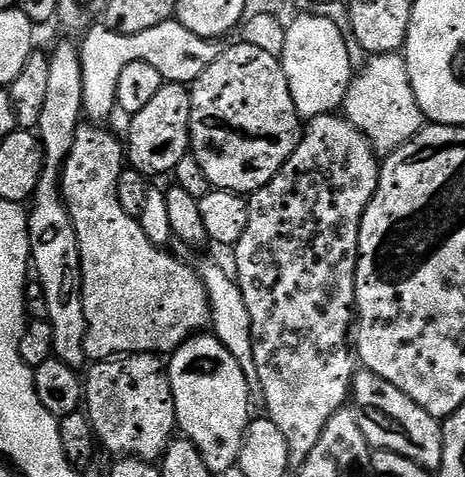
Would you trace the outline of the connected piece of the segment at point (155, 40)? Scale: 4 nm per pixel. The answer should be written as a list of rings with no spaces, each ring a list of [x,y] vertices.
[[[169,18],[143,33],[117,33],[105,25],[95,25],[82,36],[83,43],[78,44],[81,61],[81,81],[83,82],[83,115],[91,121],[103,121],[113,111],[113,96],[117,89],[117,77],[121,77],[121,69],[133,61],[145,61],[161,73],[163,80],[169,83],[190,85],[195,78],[219,56],[220,44],[209,41],[205,37],[197,37],[197,33],[189,33],[185,25],[174,18]]]

